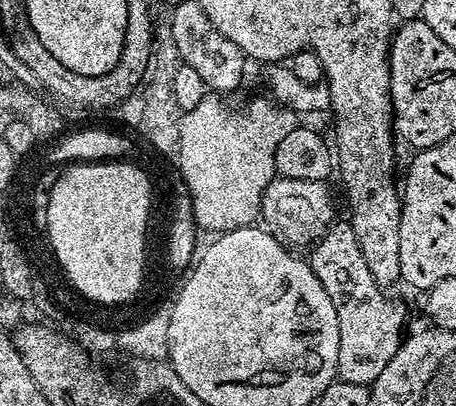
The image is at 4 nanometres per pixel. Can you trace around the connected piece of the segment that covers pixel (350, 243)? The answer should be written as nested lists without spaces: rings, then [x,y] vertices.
[[[349,224],[331,225],[313,243],[310,252],[310,266],[320,284],[324,284],[324,292],[328,292],[336,308],[336,320],[340,324],[337,377],[348,384],[369,387],[378,379],[380,372],[384,372],[388,360],[392,360],[392,356],[396,356],[402,346],[406,310],[400,303],[386,298],[387,291],[373,279]]]

